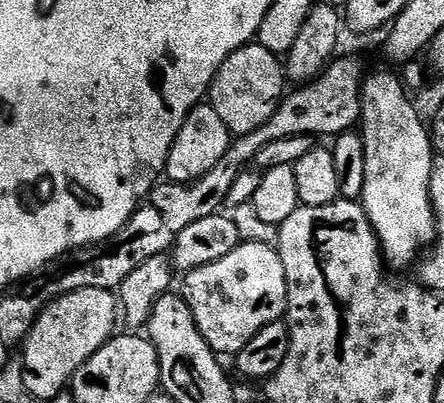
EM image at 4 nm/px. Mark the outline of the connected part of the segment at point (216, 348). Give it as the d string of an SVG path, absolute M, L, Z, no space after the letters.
M241 241L240 245L230 252L230 256L222 256L222 260L214 260L214 264L206 264L197 270L189 270L183 275L184 291L182 297L188 303L190 312L198 324L198 332L210 344L210 348L217 356L234 356L266 324L281 321L285 317L288 305L288 281L286 272L282 268L279 253L266 243Z

